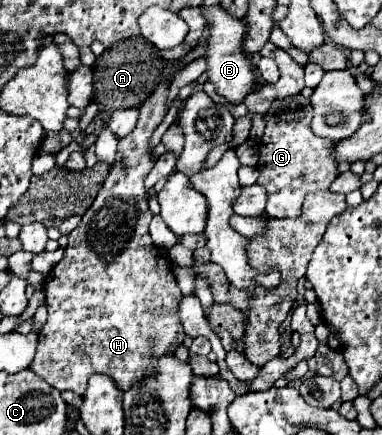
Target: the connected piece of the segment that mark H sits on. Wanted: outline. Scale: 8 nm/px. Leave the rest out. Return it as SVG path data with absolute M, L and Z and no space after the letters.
M160 83L152 97L148 97L148 101L140 107L136 129L128 137L120 139L116 163L112 165L108 179L104 181L92 207L84 213L82 223L68 235L64 259L44 281L48 321L40 331L38 351L30 363L30 369L58 391L70 389L76 395L82 395L92 373L110 375L120 389L128 389L128 385L134 385L140 377L144 377L152 357L174 353L174 349L184 341L184 329L178 319L178 299L182 293L170 269L166 251L156 247L150 239L148 223L152 219L152 211L148 209L148 193L144 189L144 179L156 159L152 149L148 149L148 141L166 115L166 95L168 85Z

